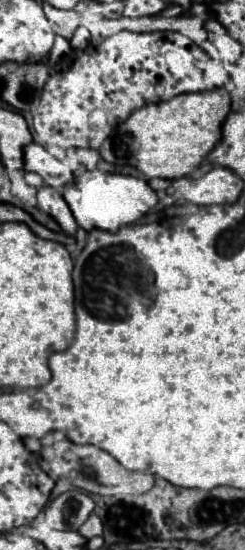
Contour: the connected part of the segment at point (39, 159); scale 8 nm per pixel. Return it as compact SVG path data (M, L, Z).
M37 143L25 147L25 171L33 171L41 175L45 185L53 189L63 189L65 183L73 181L73 171Z

